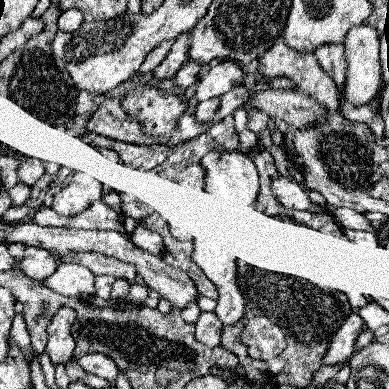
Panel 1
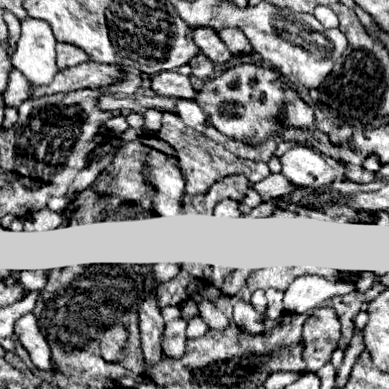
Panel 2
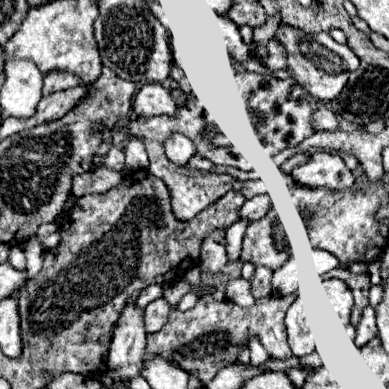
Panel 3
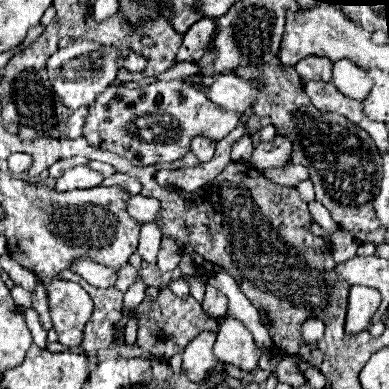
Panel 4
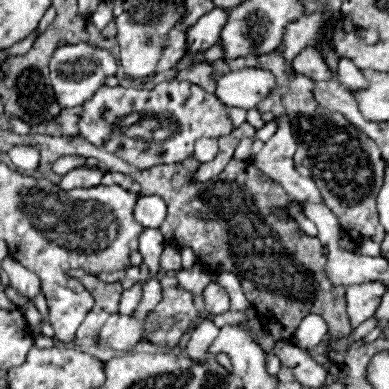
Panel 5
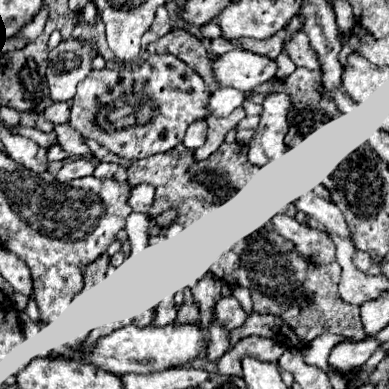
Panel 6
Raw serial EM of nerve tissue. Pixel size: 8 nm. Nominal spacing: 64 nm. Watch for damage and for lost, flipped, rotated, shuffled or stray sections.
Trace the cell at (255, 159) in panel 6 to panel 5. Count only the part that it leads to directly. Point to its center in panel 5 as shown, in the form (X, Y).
(276, 161)

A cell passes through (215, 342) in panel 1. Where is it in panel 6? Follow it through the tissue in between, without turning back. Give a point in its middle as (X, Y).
(230, 313)

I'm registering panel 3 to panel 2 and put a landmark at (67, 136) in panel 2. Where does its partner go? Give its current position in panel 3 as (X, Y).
(49, 168)

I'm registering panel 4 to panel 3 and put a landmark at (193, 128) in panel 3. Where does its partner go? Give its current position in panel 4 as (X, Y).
(185, 123)

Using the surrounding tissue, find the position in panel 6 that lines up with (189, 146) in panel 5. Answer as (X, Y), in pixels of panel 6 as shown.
(178, 132)

